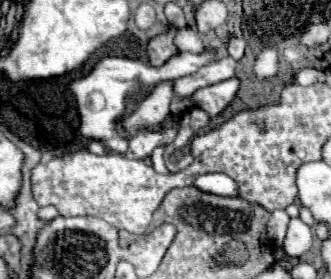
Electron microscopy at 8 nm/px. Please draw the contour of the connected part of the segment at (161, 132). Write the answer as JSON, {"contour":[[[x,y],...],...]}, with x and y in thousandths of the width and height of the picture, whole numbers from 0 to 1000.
{"contour":[[[526,416],[526,459],[495,459],[483,452],[477,466],[429,466],[417,473],[405,495],[393,495],[393,523],[387,523],[387,545],[381,559],[387,566],[411,566],[411,573],[429,573],[441,559],[459,552],[459,538],[483,516],[514,516],[538,473],[538,416]]]}

